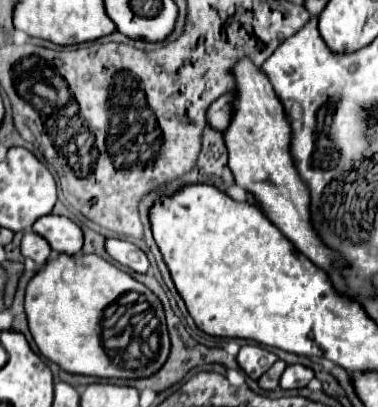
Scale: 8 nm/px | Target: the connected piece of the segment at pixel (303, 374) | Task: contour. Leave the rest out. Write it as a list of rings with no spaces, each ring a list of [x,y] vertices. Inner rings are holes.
[[[288,365],[286,371],[282,373],[280,387],[282,389],[300,389],[306,387],[314,379],[314,371],[304,365]]]

